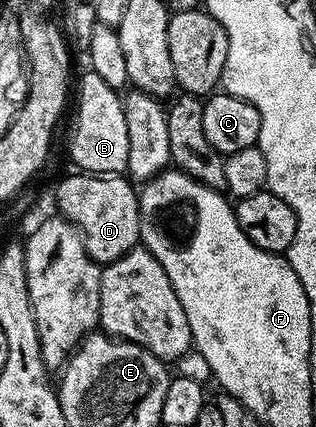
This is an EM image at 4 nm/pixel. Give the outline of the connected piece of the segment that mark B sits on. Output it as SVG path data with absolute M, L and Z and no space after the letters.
M85 71L81 86L76 86L77 126L73 129L73 142L69 145L69 157L82 173L121 175L127 170L127 119L123 97L118 90L107 87L99 75Z

